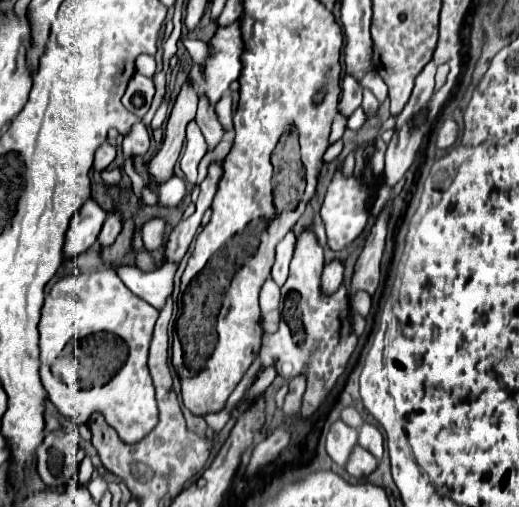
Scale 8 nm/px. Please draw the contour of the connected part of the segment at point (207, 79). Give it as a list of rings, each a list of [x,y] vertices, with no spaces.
[[[239,22],[219,28],[219,32],[215,32],[215,36],[207,42],[207,48],[205,64],[193,64],[189,82],[199,98],[207,96],[209,104],[215,104],[223,92],[229,90],[229,84],[239,78],[239,58],[243,52]]]

